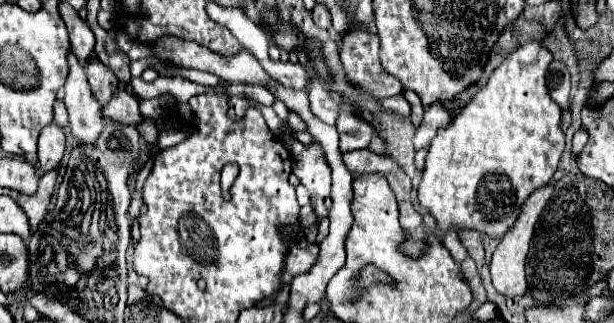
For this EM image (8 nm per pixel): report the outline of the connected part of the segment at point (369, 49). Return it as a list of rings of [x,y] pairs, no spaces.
[[[349,25],[349,33],[341,37],[341,61],[349,81],[361,85],[379,99],[403,91],[395,77],[383,73],[379,61],[379,37],[367,25]]]

